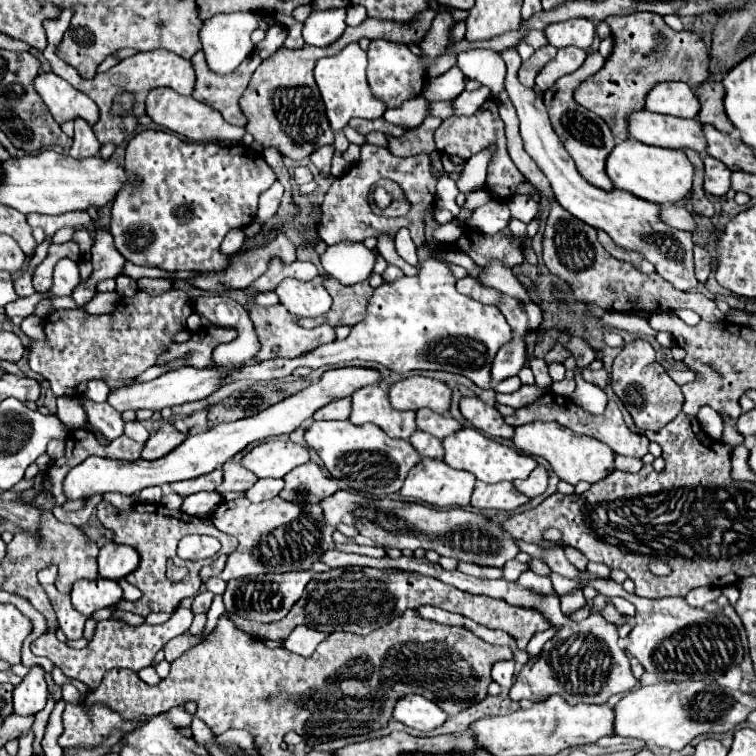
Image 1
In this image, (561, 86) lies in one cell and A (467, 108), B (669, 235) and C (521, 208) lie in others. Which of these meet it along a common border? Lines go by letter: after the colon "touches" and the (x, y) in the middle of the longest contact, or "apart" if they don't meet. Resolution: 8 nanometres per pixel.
A: apart
B: touches (568, 153)
C: apart

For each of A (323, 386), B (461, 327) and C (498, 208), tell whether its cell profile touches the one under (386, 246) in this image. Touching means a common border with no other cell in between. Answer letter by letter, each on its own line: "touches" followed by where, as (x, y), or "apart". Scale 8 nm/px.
A: apart
B: touches (413, 274)
C: apart

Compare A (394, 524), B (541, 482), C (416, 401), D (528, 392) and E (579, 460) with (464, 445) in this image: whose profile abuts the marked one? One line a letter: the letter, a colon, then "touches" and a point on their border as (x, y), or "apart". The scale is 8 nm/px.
A: apart
B: touches (528, 477)
C: apart
D: apart
E: touches (524, 451)

